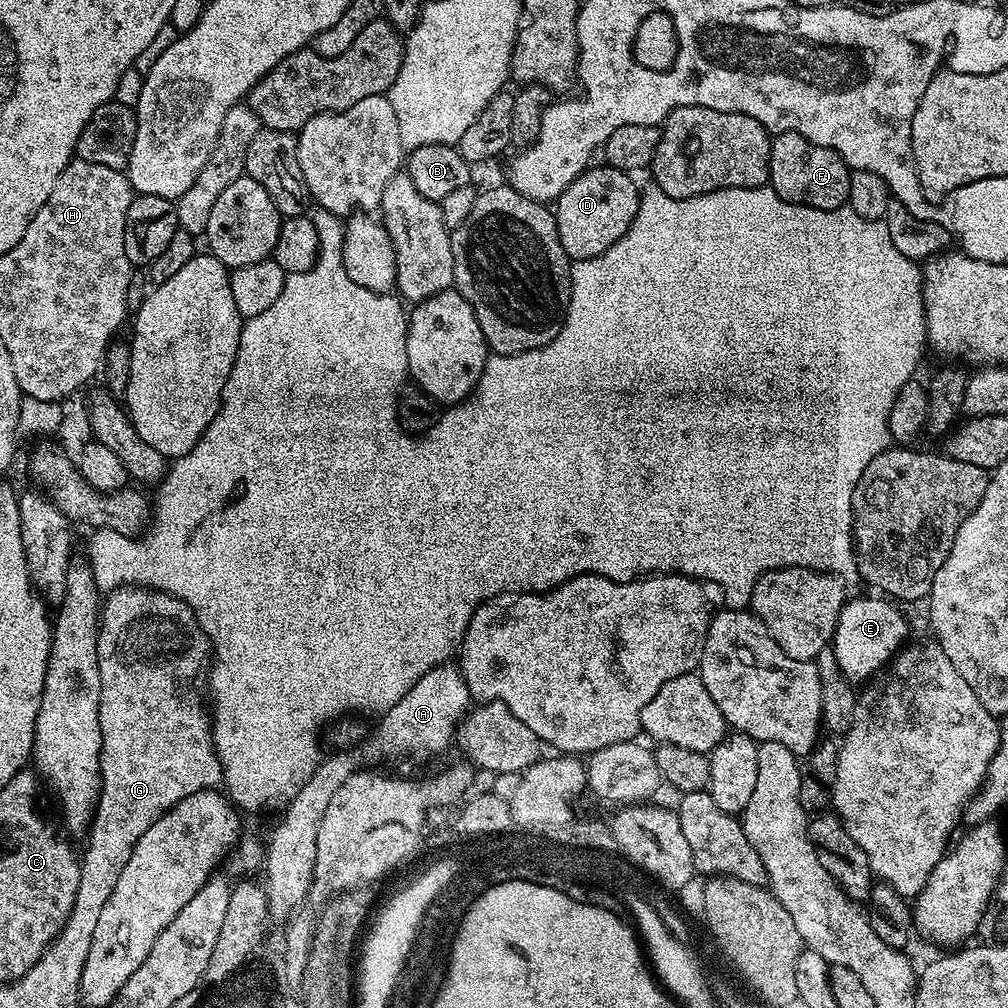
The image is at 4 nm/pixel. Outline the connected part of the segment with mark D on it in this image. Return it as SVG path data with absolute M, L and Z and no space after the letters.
M607 166L596 167L585 168L554 201L558 238L569 261L594 258L610 250L610 246L614 246L614 242L618 242L618 238L630 230L630 222L634 222L640 209L641 189L636 188L632 181L635 179L629 173Z

